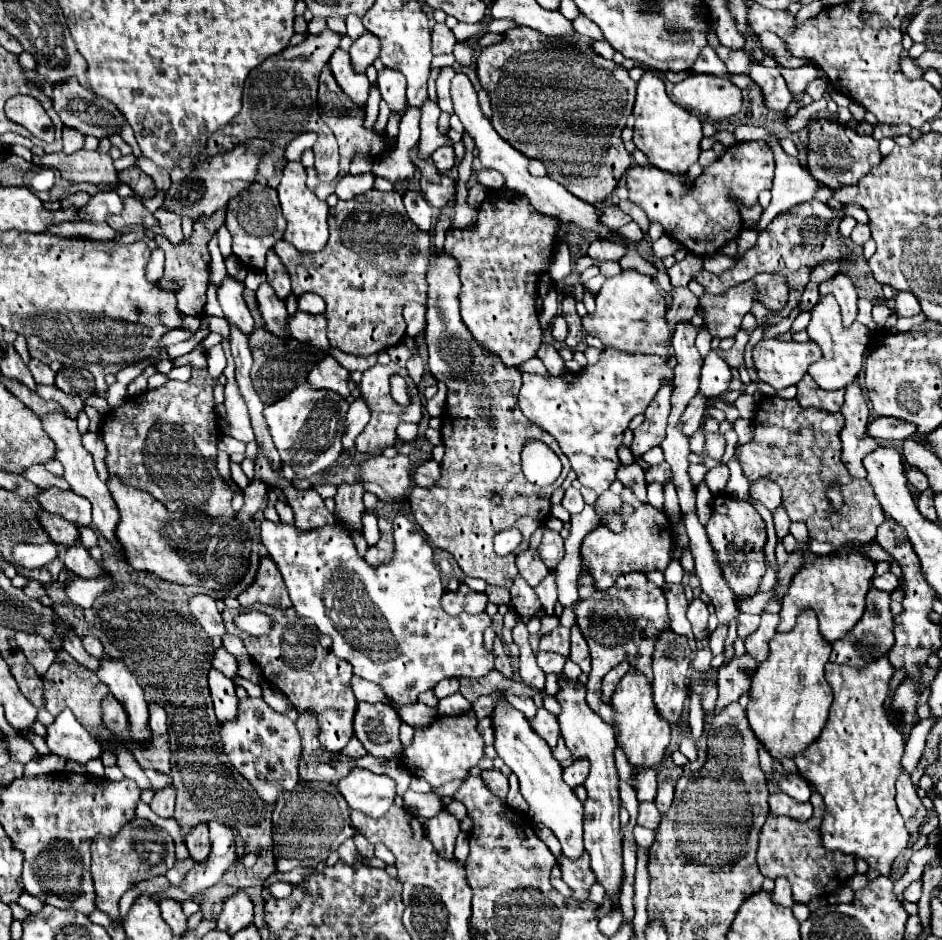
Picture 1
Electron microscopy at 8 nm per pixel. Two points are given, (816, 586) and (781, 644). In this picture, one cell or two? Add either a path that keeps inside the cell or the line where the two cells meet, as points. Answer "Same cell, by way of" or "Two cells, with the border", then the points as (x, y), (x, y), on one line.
Two cells, with the border (777, 632), (789, 633), (795, 627), (798, 615), (810, 610), (817, 615), (820, 635), (831, 644)

